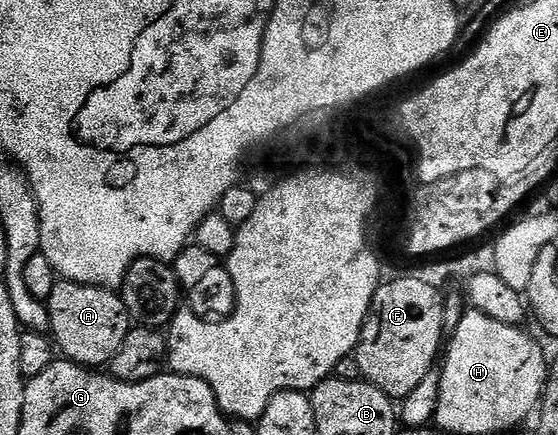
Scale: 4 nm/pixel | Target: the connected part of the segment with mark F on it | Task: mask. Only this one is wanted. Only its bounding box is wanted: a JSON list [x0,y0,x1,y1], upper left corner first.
[354,275,446,399]

